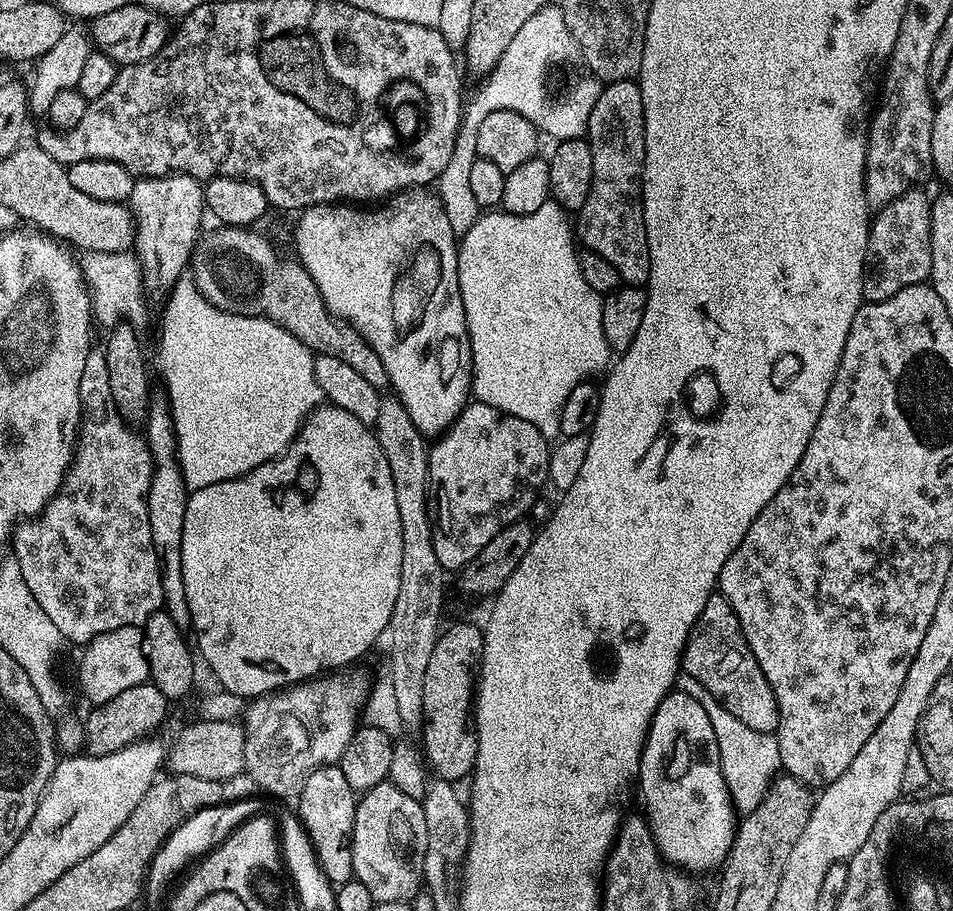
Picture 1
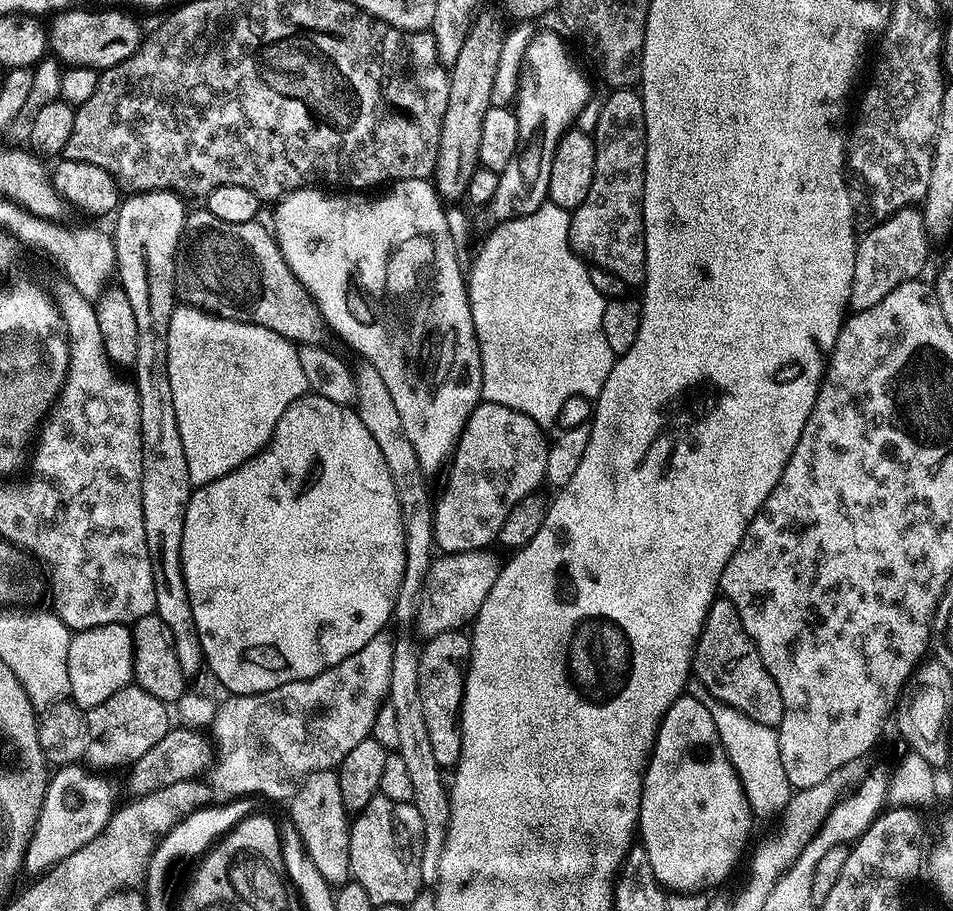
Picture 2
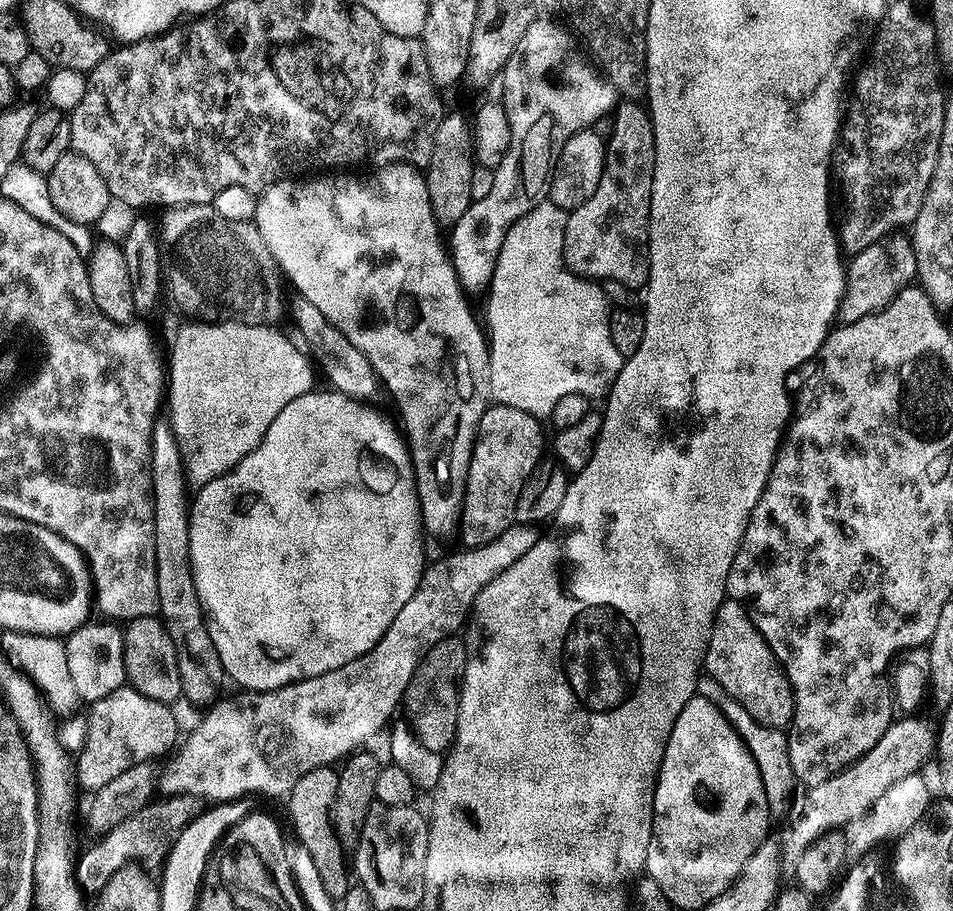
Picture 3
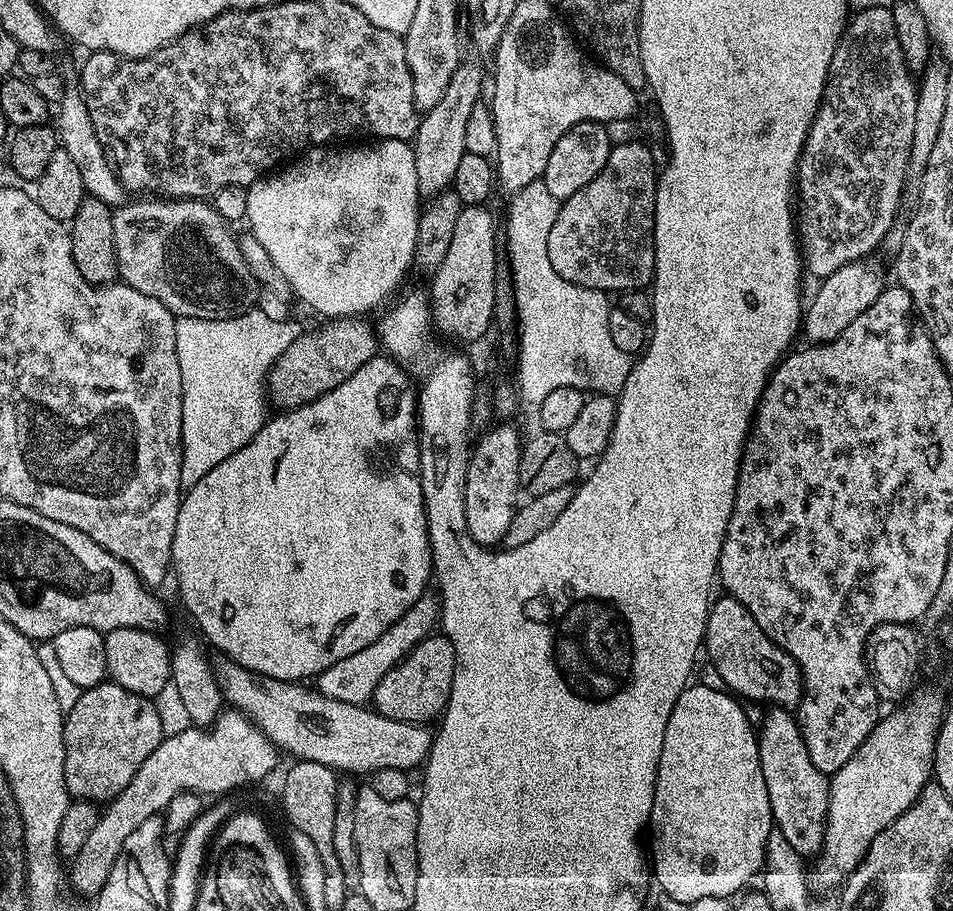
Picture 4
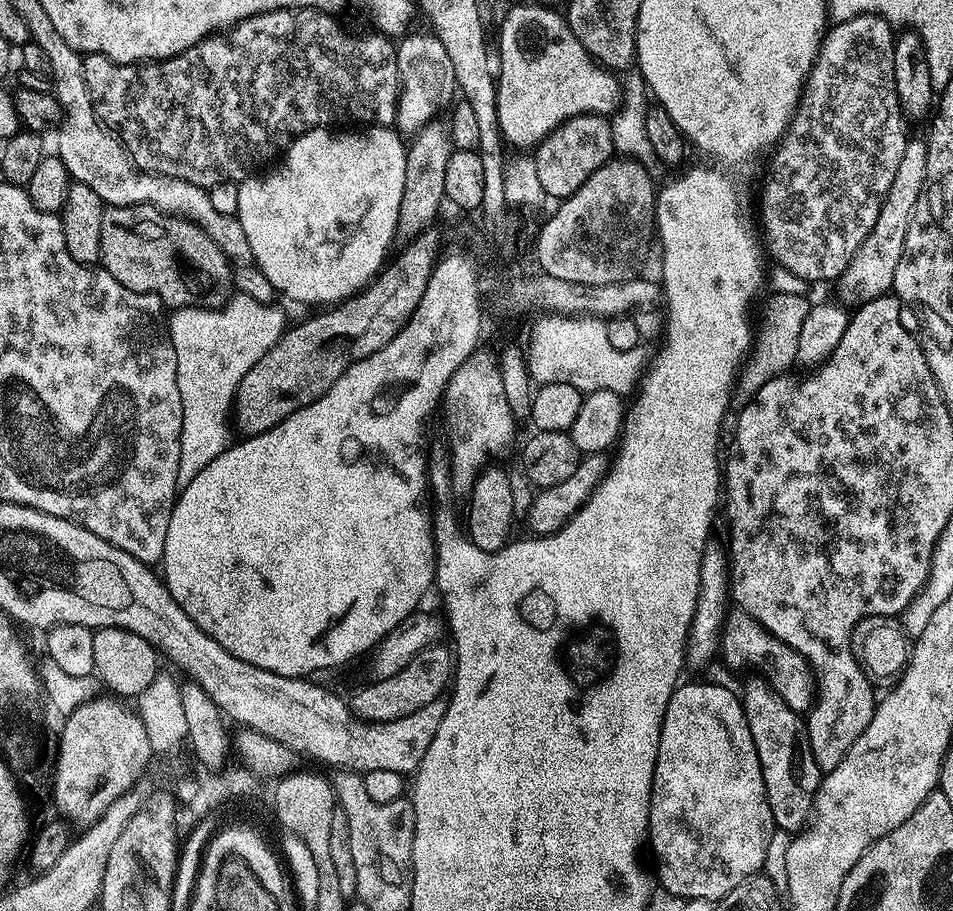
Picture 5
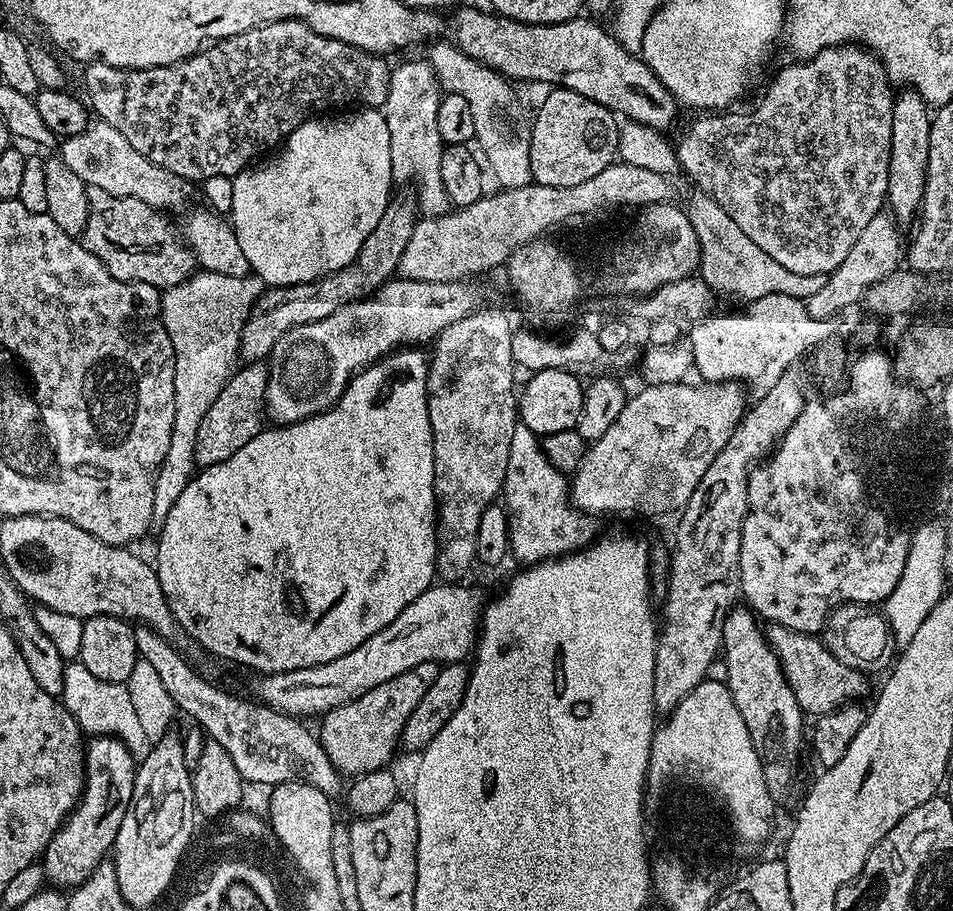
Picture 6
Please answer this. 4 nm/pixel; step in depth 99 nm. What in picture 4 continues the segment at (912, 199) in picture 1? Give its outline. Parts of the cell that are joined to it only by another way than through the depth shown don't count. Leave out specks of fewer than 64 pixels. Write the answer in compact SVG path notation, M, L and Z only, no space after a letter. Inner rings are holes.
M876 258L851 260L846 266L834 270L834 274L823 277L819 281L820 289L817 290L816 297L809 304L807 301L802 312L802 336L808 339L805 341L818 345L827 344L828 341L838 338L838 334L842 334L842 330L846 330L846 326L850 326L850 322L854 322L854 318L858 318L858 314L862 314L862 310L866 310L876 301L878 294L884 291L886 281L884 281L884 272L880 269L879 262L872 259Z

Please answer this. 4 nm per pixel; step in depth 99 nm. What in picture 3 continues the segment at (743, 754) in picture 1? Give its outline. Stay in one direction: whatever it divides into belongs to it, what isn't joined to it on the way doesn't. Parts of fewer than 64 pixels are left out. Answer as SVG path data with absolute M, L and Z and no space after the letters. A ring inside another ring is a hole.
M707 674L699 676L696 680L696 695L714 702L714 706L718 706L718 710L722 710L724 717L732 723L738 735L744 739L744 744L750 750L750 754L758 766L758 774L762 774L762 786L766 792L766 802L772 809L773 817L779 818L788 808L788 791L791 790L792 784L794 785L785 729L773 728L771 724L763 724L754 718L750 718L746 706L734 702L734 698L730 698L730 694L726 694L726 690L722 690L721 684L713 676Z

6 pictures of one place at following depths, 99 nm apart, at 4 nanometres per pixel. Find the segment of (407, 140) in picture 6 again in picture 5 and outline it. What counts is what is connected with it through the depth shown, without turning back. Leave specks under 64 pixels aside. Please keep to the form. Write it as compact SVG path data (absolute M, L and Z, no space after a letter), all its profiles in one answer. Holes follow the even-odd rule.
M435 34L412 35L405 35L396 44L400 97L396 102L395 127L404 134L421 132L426 125L433 123L439 117L436 115L439 114L440 108L447 109L458 92L454 66L450 62L450 54L446 54L446 46L442 46Z

